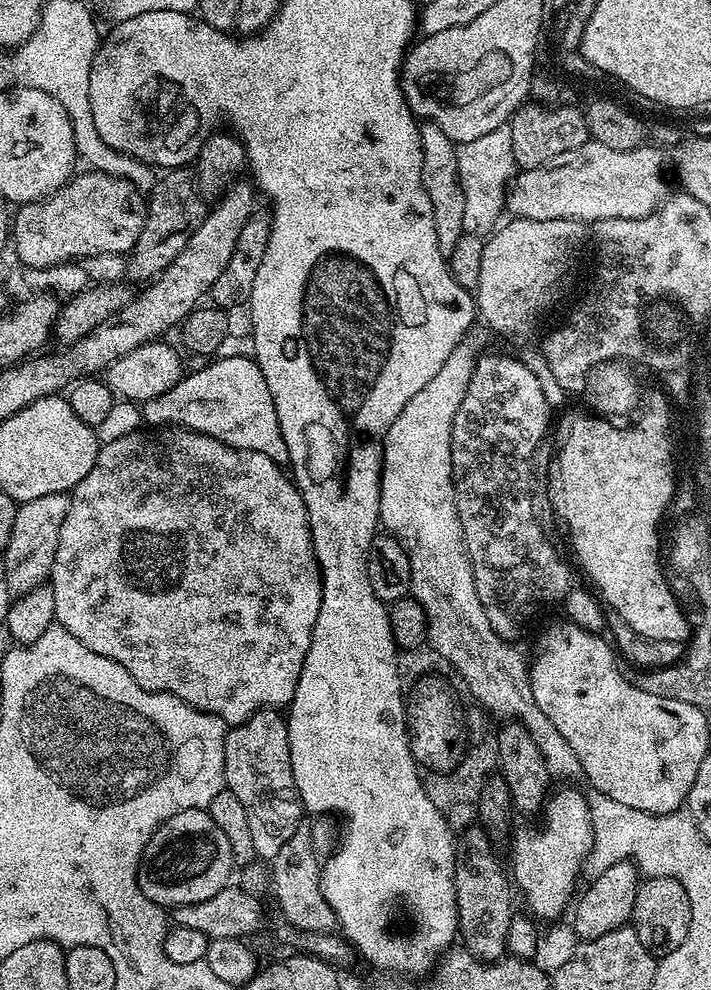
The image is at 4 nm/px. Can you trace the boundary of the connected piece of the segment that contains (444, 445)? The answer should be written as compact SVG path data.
M471 339L463 340L454 354L446 358L446 366L442 366L442 370L438 370L438 374L430 378L430 382L426 382L426 386L410 398L410 402L406 402L402 414L394 418L394 426L390 426L384 439L384 469L380 471L380 522L385 533L403 543L410 558L410 596L424 607L424 613L428 615L427 643L430 648L432 644L433 650L442 659L449 660L456 667L457 674L472 691L477 705L483 706L493 717L511 718L530 730L530 738L534 738L538 750L542 750L542 758L546 758L549 777L561 776L564 782L572 782L575 776L581 775L578 757L574 750L570 750L570 742L558 734L554 722L538 710L534 690L530 690L526 656L524 660L516 646L494 634L494 626L490 626L490 618L486 618L486 610L482 610L482 602L478 602L478 590L474 590L472 563L464 545L464 531L458 518L452 481L452 423L462 398L466 398L466 386L470 386L470 374L474 374L477 355L478 349L471 344Z

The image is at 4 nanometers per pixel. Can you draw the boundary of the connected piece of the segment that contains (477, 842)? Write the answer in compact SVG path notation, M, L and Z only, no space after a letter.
M482 827L465 828L456 840L456 865L454 866L458 936L463 947L485 962L501 959L505 955L507 935L514 917L513 889L510 887L505 865L503 868L499 858L496 857L496 848L492 845L492 840L493 837Z

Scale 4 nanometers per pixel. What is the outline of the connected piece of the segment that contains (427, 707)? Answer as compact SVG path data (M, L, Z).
M440 674L431 676L415 677L412 693L409 691L404 705L404 719L408 730L408 745L412 751L413 758L417 765L429 773L453 772L456 767L464 762L466 753L466 729L464 727L465 709L460 708L460 700L456 697L456 692L452 689L452 684L448 680L443 680Z

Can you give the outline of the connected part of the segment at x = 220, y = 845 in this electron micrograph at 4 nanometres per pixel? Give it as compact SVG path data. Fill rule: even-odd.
M191 808L171 816L153 834L140 855L136 881L150 902L173 909L182 904L197 904L206 902L206 898L214 898L214 894L229 887L232 871L234 865L226 834L218 830L208 811Z

